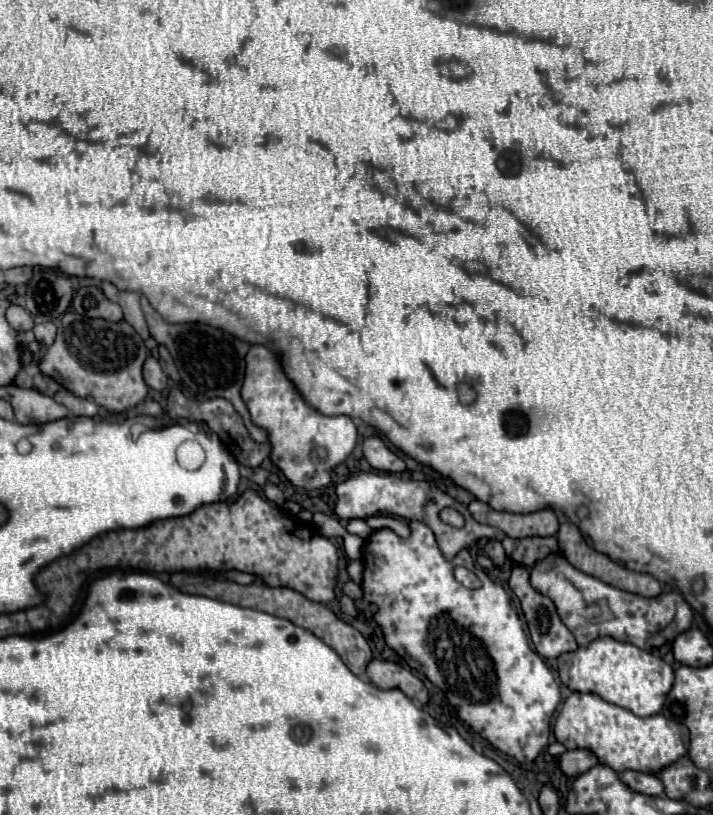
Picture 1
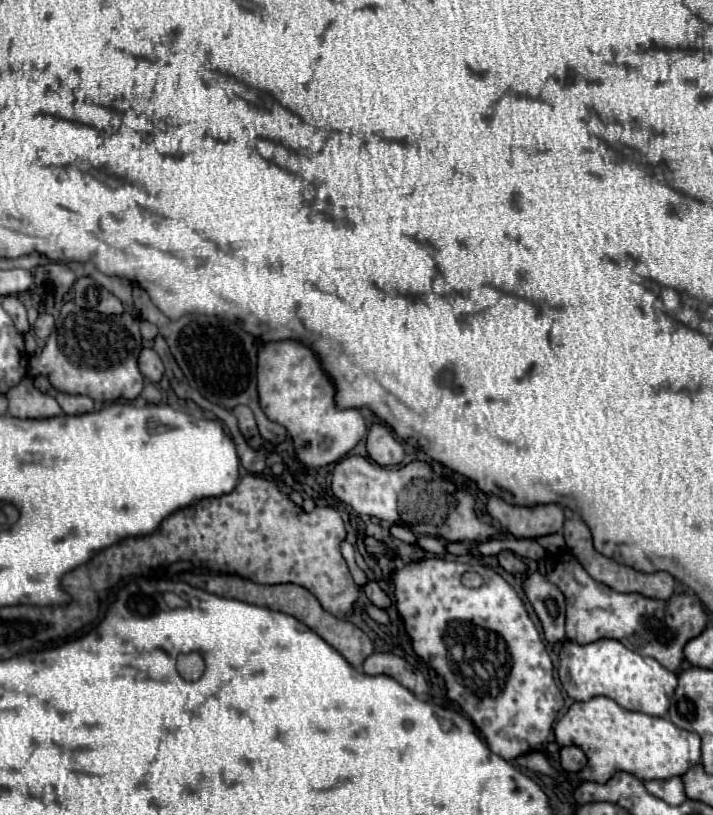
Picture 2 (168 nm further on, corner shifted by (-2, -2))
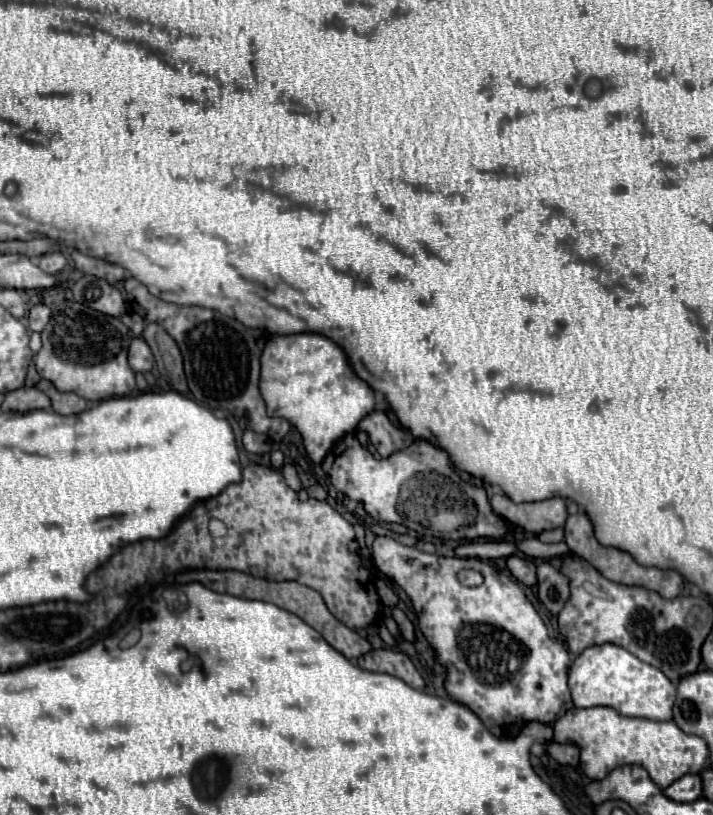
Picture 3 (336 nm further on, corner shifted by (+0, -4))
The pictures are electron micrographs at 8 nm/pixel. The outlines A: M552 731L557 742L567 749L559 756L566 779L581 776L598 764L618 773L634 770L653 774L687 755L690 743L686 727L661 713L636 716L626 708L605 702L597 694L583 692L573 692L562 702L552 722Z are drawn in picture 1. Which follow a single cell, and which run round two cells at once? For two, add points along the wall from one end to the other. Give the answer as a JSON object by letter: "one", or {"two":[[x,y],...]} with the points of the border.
{"A":{"two":[[567,750],[570,748],[588,748],[600,763]]}}

